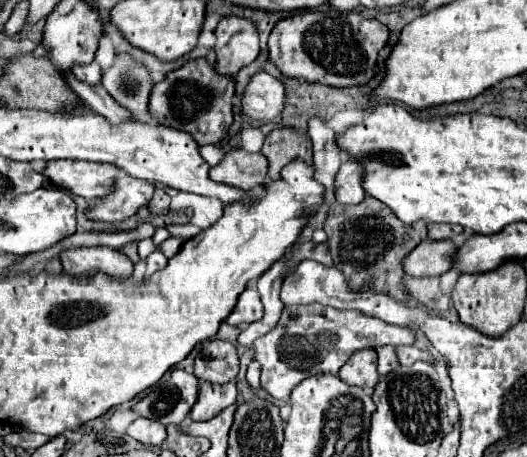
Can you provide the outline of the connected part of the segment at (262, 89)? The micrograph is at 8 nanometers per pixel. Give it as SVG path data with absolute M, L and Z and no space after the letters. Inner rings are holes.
M267 72L253 74L243 98L241 98L241 110L245 116L259 120L259 122L271 122L281 110L285 100L285 88L281 80Z

